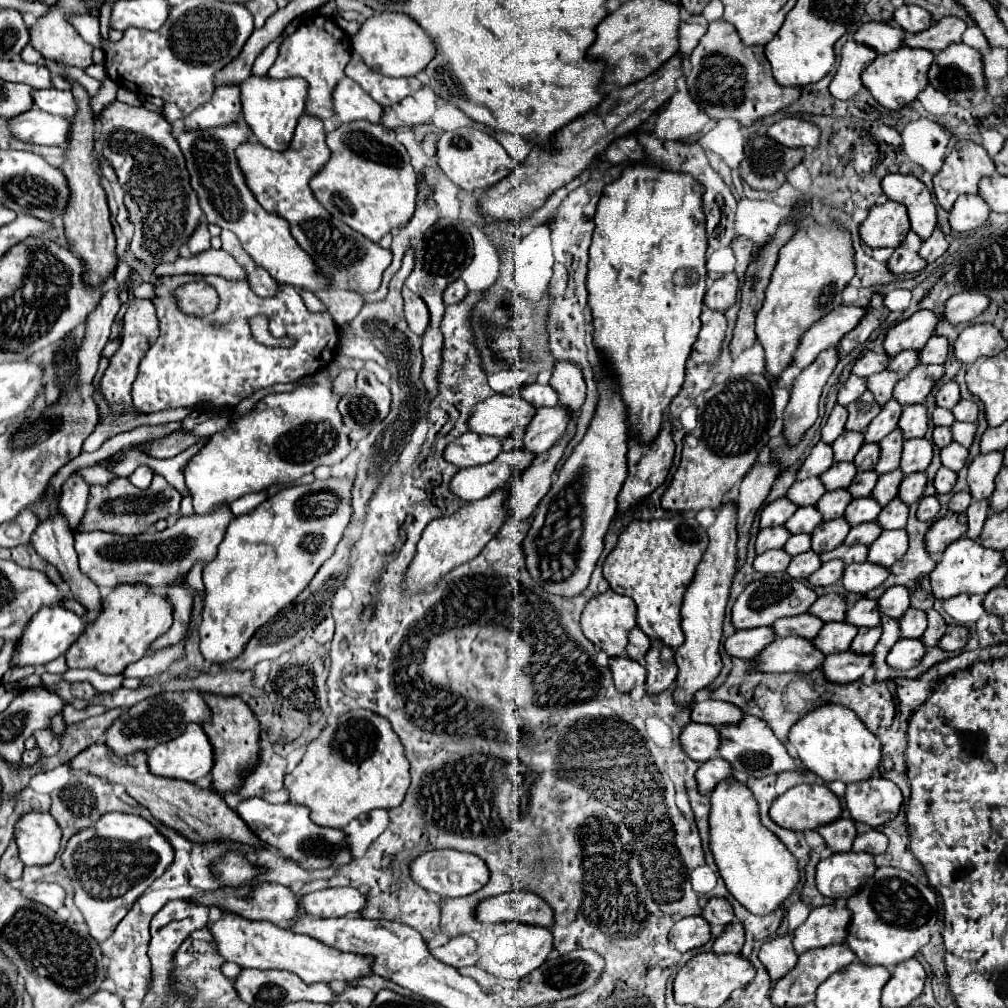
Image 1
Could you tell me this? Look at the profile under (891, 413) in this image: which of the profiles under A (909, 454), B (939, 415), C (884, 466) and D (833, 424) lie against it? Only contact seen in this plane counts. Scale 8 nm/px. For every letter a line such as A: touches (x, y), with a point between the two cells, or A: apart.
A: apart
B: apart
C: touches (886, 434)
D: apart

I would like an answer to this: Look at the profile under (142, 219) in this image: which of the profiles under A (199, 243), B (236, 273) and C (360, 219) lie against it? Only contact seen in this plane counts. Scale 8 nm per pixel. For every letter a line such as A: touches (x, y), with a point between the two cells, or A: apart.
A: touches (192, 232)
B: touches (167, 262)
C: apart

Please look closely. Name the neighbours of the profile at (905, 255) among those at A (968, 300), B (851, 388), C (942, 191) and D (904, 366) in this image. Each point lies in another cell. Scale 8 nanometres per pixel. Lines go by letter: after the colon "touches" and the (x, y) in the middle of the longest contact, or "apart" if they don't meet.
A: apart
B: apart
C: apart
D: apart

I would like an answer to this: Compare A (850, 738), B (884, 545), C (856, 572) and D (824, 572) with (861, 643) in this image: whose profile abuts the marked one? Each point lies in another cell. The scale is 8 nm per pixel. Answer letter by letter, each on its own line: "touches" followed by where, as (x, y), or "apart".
A: apart
B: apart
C: apart
D: apart

